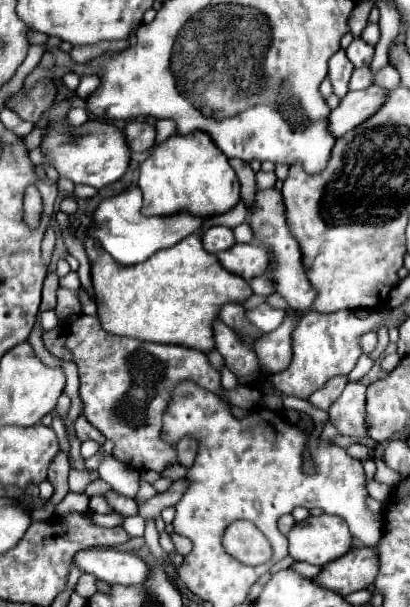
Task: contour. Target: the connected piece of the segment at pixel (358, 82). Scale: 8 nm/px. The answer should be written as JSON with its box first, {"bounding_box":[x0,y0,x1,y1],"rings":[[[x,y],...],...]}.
{"bounding_box":[349,66,373,90],"rings":[[[365,66],[365,68],[355,68],[353,76],[351,76],[351,82],[349,82],[349,90],[363,90],[367,86],[373,84],[373,74],[371,74],[371,68]]]}

